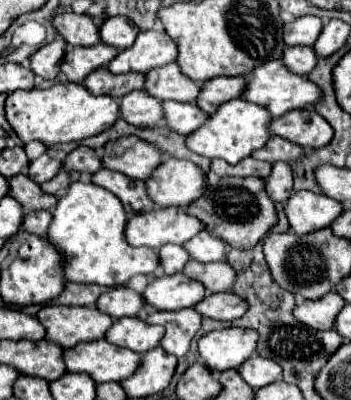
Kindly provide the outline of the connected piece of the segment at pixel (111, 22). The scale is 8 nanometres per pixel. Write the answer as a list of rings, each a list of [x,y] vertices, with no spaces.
[[[115,16],[101,24],[99,34],[101,34],[101,42],[117,50],[125,50],[133,46],[139,32],[133,28],[133,24],[129,24],[129,20],[125,20],[125,16]]]

